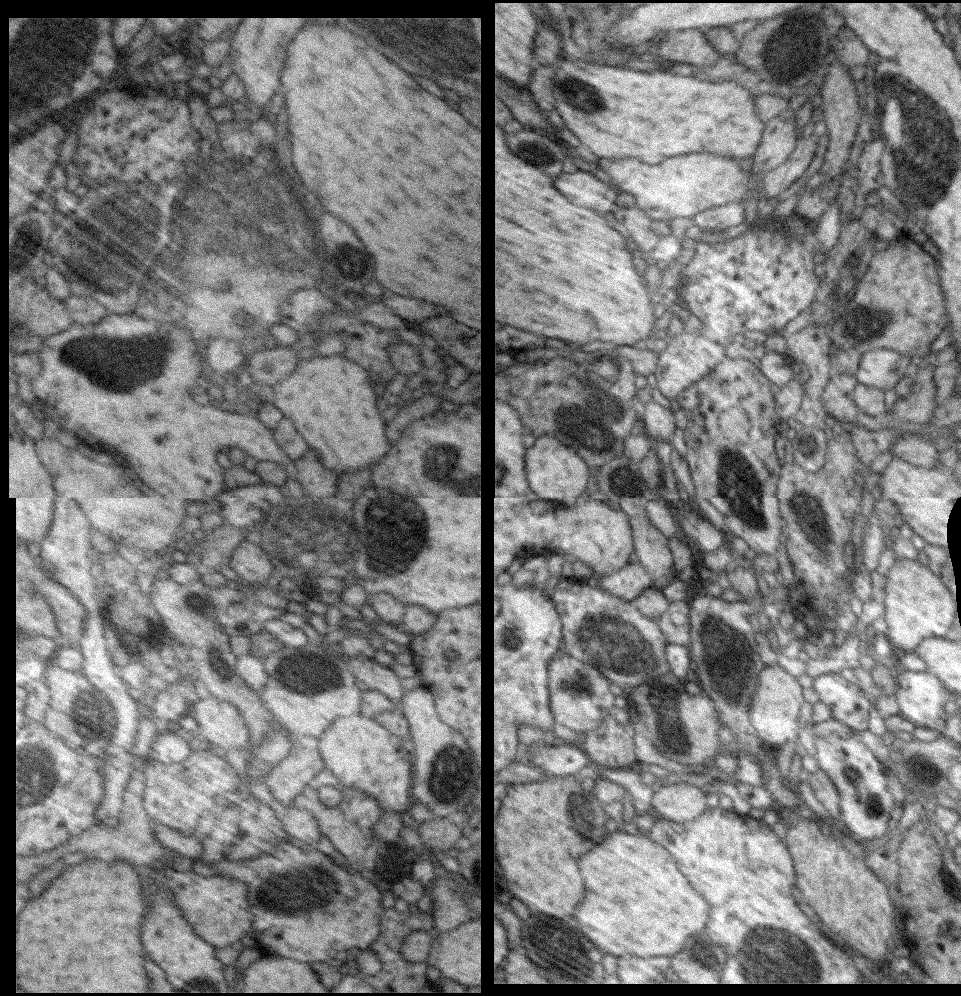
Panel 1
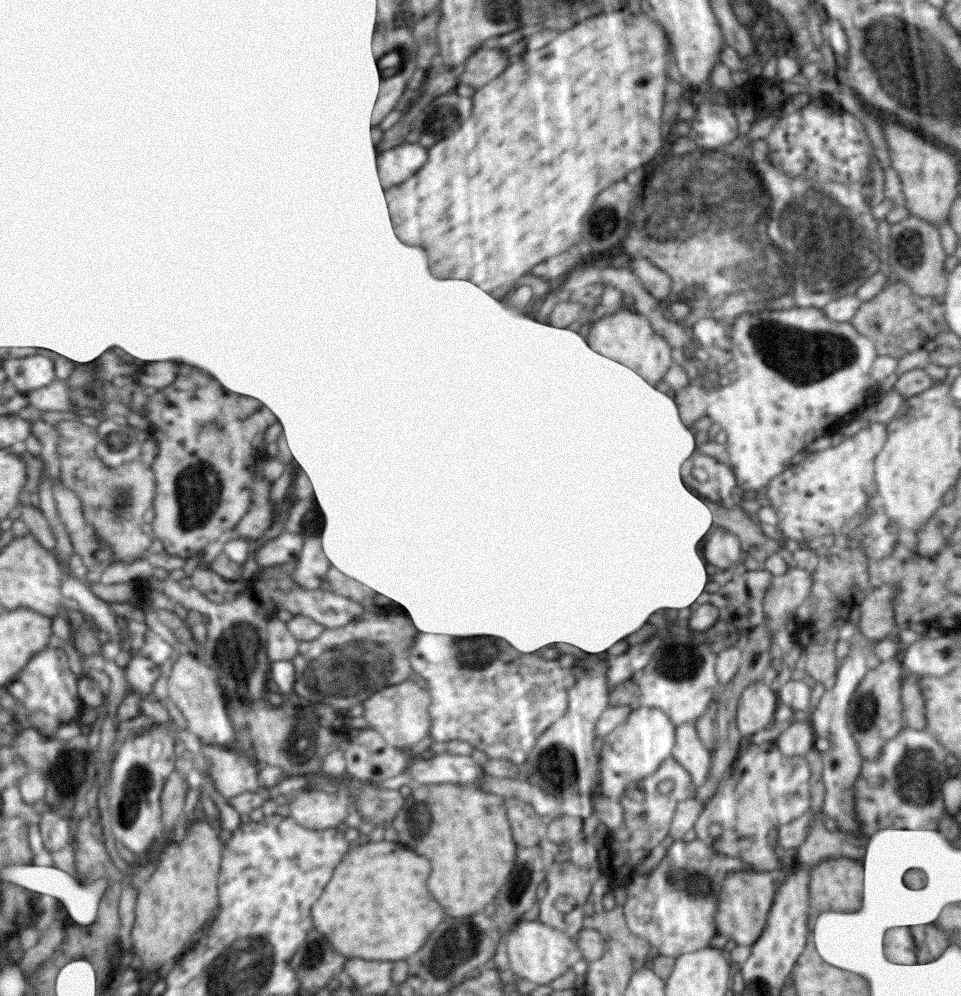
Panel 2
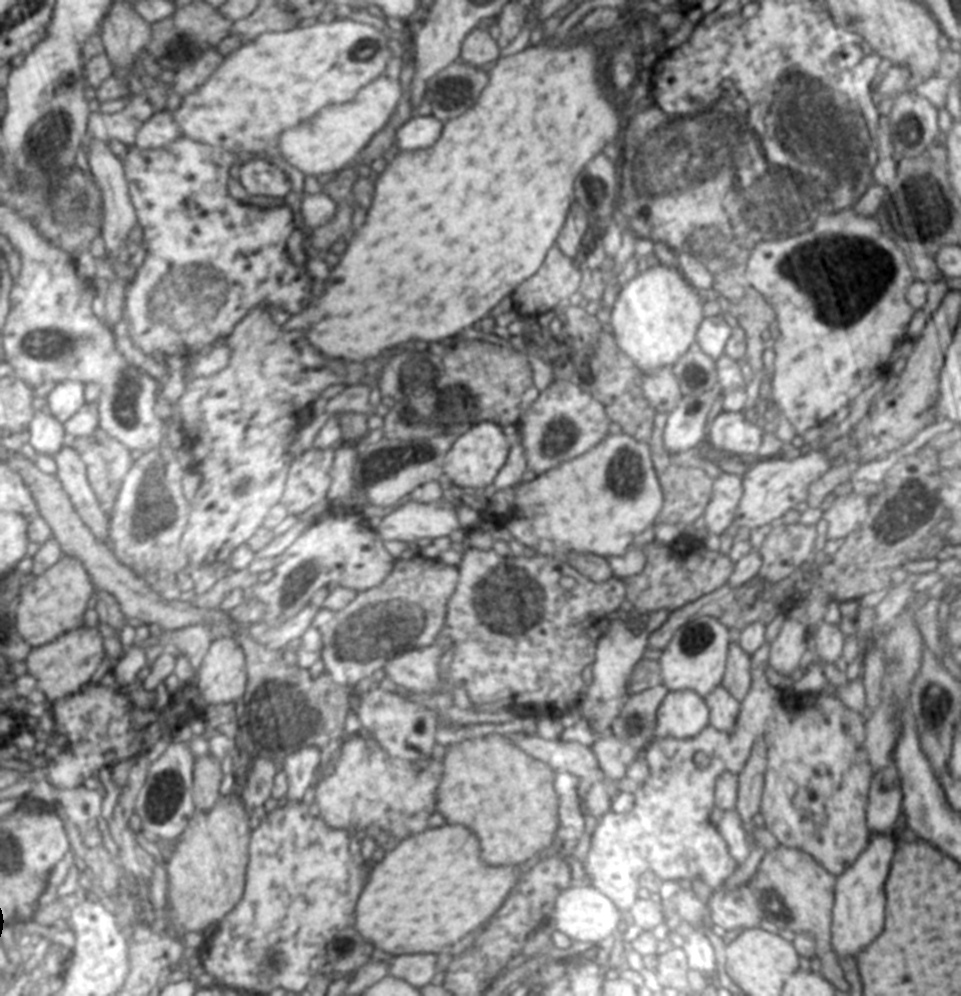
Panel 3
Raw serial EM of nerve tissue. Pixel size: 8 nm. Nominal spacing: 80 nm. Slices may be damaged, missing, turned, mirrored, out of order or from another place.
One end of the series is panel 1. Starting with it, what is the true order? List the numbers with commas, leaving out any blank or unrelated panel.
1, 2, 3

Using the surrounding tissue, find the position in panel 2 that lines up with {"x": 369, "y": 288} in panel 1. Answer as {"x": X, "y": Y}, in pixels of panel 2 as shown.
{"x": 586, "y": 251}

